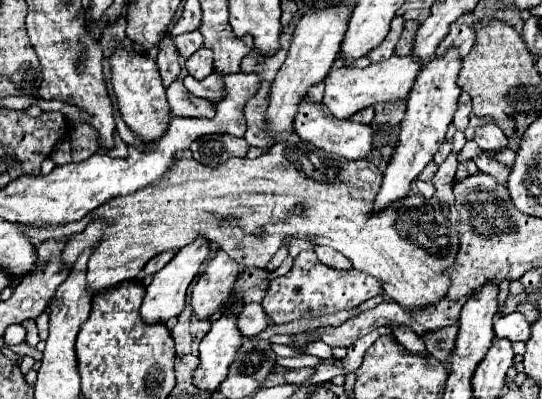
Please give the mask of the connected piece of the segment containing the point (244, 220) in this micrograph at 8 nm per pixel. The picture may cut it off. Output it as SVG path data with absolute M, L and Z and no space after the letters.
M293 136L293 138L289 138L289 140L277 142L273 148L269 148L269 152L265 152L263 156L259 156L259 158L255 158L255 160L249 160L249 158L229 158L225 164L221 164L221 166L217 166L217 168L203 166L203 164L199 164L197 160L185 160L185 158L181 158L181 160L175 162L175 168L171 168L171 170L159 180L159 184L151 184L151 186L147 186L147 188L143 188L143 190L139 190L139 192L135 192L135 194L131 194L131 196L119 196L119 198L115 198L115 200L111 200L111 202L99 206L97 210L101 210L101 216L93 218L81 234L73 234L73 236L69 238L69 242L65 244L65 248L63 248L63 252L61 252L63 264L75 264L75 260L79 258L79 254L81 254L85 248L91 248L93 252L91 252L89 266L87 266L87 290L89 290L89 292L99 292L99 290L111 288L111 286L115 286L115 284L119 284L119 282L133 280L133 278L137 276L137 272L139 272L153 256L157 256L157 254L161 254L161 252L165 252L165 250L179 250L179 248L187 246L189 242L193 242L195 236L199 236L199 234L205 234L207 240L213 240L217 246L221 246L221 250L225 250L235 262L239 262L239 264L243 264L243 266L255 266L255 268L265 268L267 262L273 258L273 254L277 252L277 248L281 246L281 240L283 240L287 234L293 234L293 236L297 236L297 238L311 238L313 244L331 246L331 248L339 250L341 254L345 254L345 256L353 262L353 268L355 268L355 270L379 278L379 282L381 282L385 294L387 294L389 298L393 298L395 302L399 302L403 308L421 308L421 306L427 306L427 304L435 304L435 302L439 302L441 298L445 298L445 294L447 294L447 288L449 288L451 280L443 274L443 270L453 264L455 254L457 254L457 248L459 248L457 228L455 228L455 224L457 224L457 210L455 210L455 204L453 204L453 210L435 212L435 210L431 210L431 208L435 208L435 204L431 204L431 198L429 198L429 200L427 200L427 198L413 198L413 194L411 194L411 196L407 196L403 202L395 202L395 204L387 206L381 214L375 214L375 216L371 218L371 208L373 208L375 194L377 194L377 190L379 190L379 186L381 186L381 176L383 176L381 170L379 170L371 160L367 160L367 158L363 158L363 160L345 160L345 158L341 158L341 156L337 156L337 154L329 154L329 152L319 150L319 148L315 148L313 144L307 144L305 140L299 140L297 136Z

